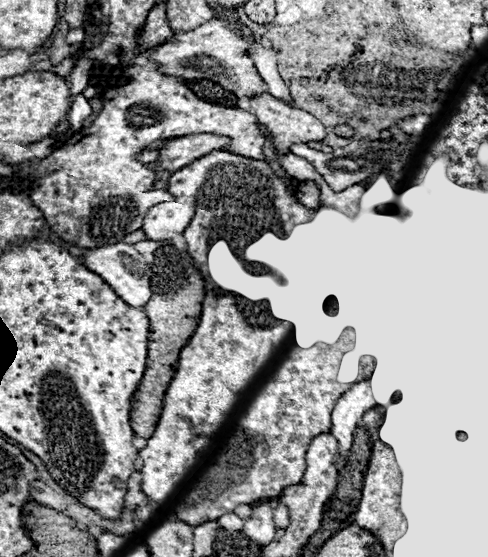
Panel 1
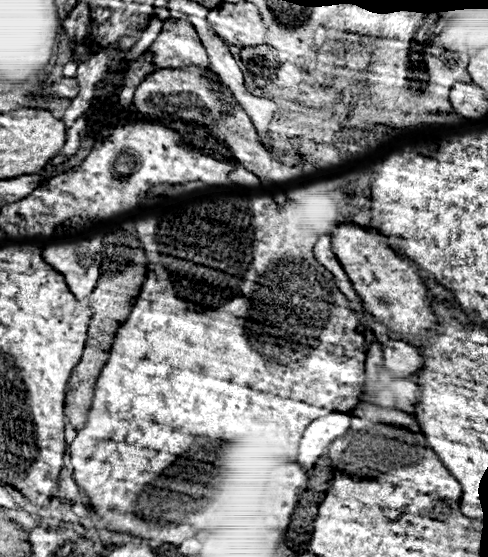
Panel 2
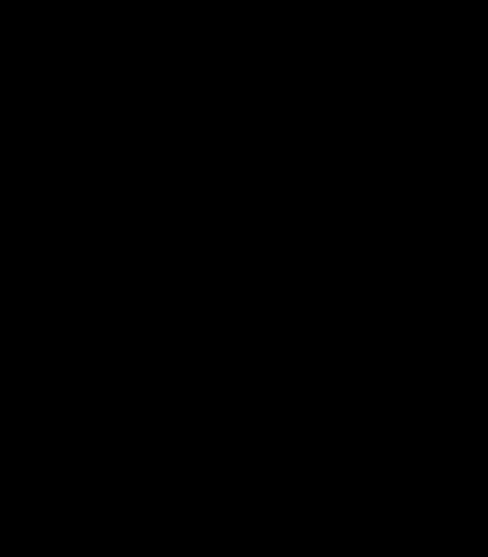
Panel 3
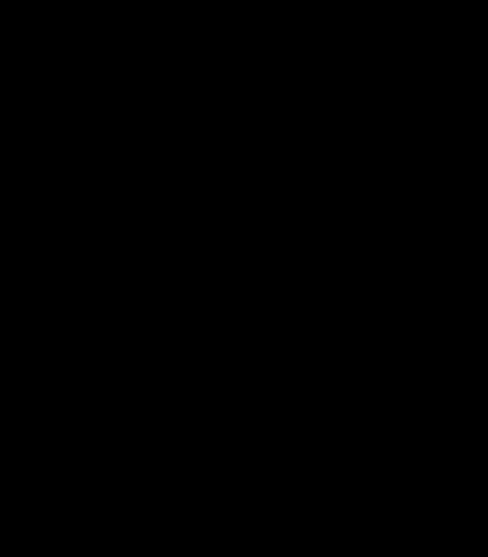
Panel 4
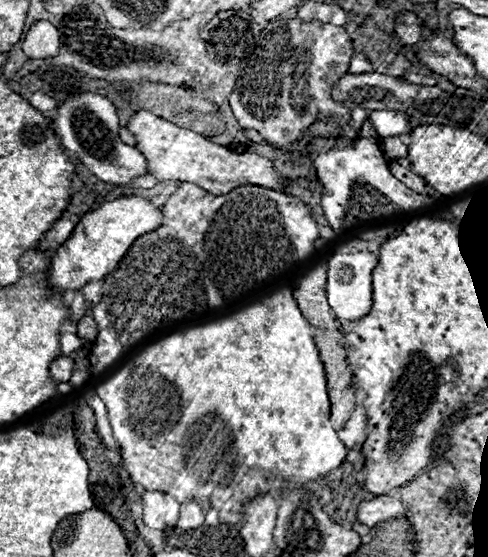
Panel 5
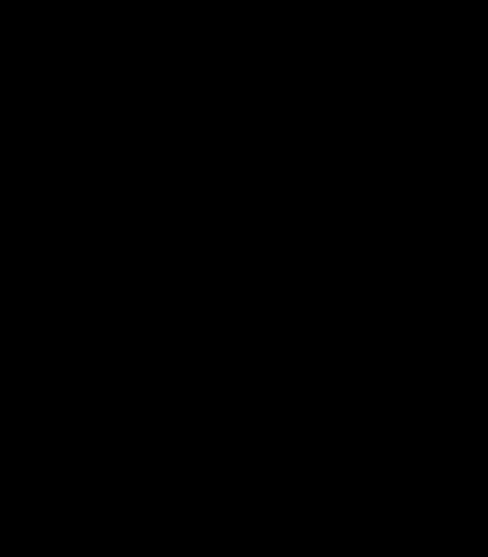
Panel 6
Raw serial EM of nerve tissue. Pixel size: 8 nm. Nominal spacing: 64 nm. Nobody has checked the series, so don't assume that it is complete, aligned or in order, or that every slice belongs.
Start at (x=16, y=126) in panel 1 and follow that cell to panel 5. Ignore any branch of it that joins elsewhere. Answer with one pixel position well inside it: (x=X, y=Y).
(x=454, y=162)

